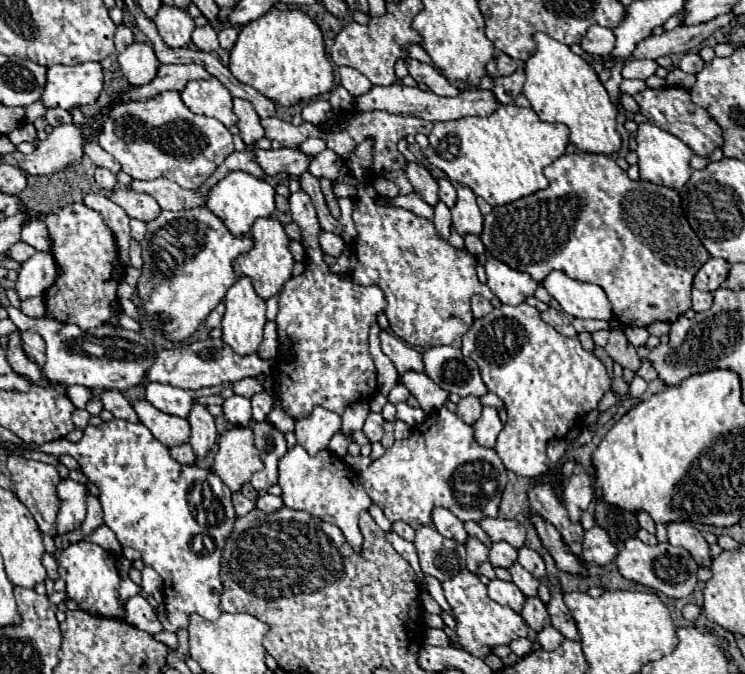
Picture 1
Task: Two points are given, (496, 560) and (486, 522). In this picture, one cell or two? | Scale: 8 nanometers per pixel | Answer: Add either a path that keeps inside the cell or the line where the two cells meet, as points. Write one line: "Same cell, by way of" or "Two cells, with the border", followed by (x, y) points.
Two cells, with the border (492, 543), (506, 541), (507, 543), (510, 543), (511, 545), (513, 545), (513, 547), (516, 547), (519, 550)

